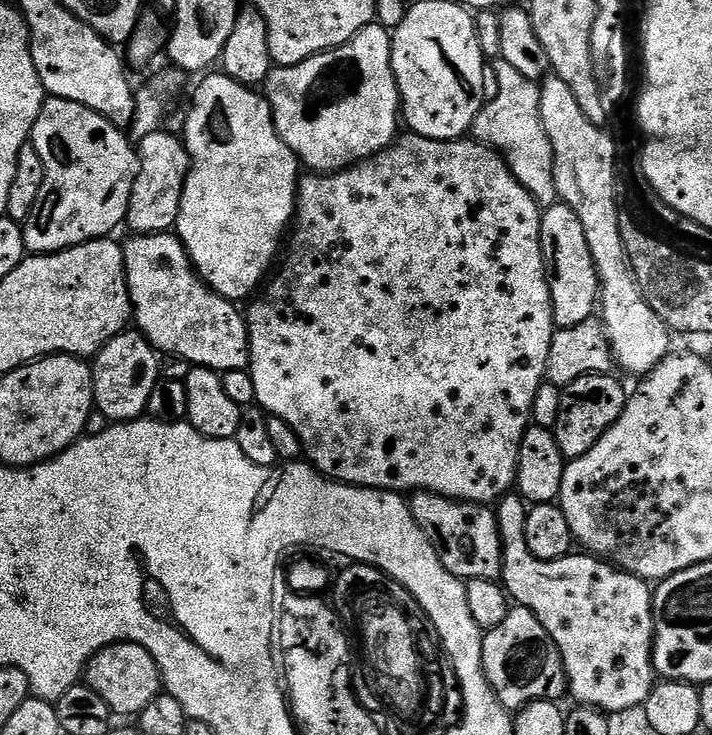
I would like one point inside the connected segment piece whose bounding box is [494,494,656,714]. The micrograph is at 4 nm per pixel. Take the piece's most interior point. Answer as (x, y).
(600, 616)

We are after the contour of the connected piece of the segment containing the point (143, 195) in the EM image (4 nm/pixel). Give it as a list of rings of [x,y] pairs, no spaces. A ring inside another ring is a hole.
[[[161,130],[150,134],[145,140],[138,144],[138,167],[134,186],[130,194],[128,203],[127,227],[132,227],[133,233],[141,236],[153,236],[159,232],[171,233],[178,222],[178,214],[182,206],[182,194],[184,193],[184,183],[188,177],[188,170],[192,166],[192,160],[188,156],[188,147],[184,145],[183,139],[179,135],[171,136],[168,130]]]

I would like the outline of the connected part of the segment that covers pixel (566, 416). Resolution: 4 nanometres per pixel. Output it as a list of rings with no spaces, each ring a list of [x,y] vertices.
[[[601,374],[599,376],[583,376],[570,382],[560,394],[560,409],[554,435],[558,442],[558,450],[563,454],[565,461],[577,460],[586,454],[586,450],[594,447],[594,442],[618,422],[629,393],[615,380],[615,375]]]

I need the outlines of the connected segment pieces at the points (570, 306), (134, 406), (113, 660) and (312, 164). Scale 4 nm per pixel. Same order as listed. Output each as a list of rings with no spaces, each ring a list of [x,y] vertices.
[[[563,202],[543,209],[540,217],[540,245],[544,255],[544,269],[548,275],[548,289],[552,299],[552,323],[557,329],[578,326],[593,319],[600,298],[600,275],[596,272],[586,242],[586,230],[578,222],[578,214]]]
[[[125,330],[104,344],[92,362],[92,391],[95,409],[105,414],[109,423],[128,423],[141,419],[148,409],[151,391],[162,374],[159,355],[152,344],[136,330]]]
[[[112,644],[98,654],[94,654],[86,669],[86,683],[94,690],[94,694],[99,694],[106,701],[106,706],[110,706],[110,710],[117,717],[139,717],[140,712],[146,710],[146,706],[150,706],[150,702],[154,702],[154,698],[161,695],[162,692],[160,667],[156,665],[149,652],[137,644]]]
[[[373,22],[342,46],[320,52],[285,68],[276,66],[262,85],[278,134],[305,169],[316,174],[342,172],[389,148],[397,139],[396,127],[402,124],[400,91],[392,69],[392,38],[389,29]]]

